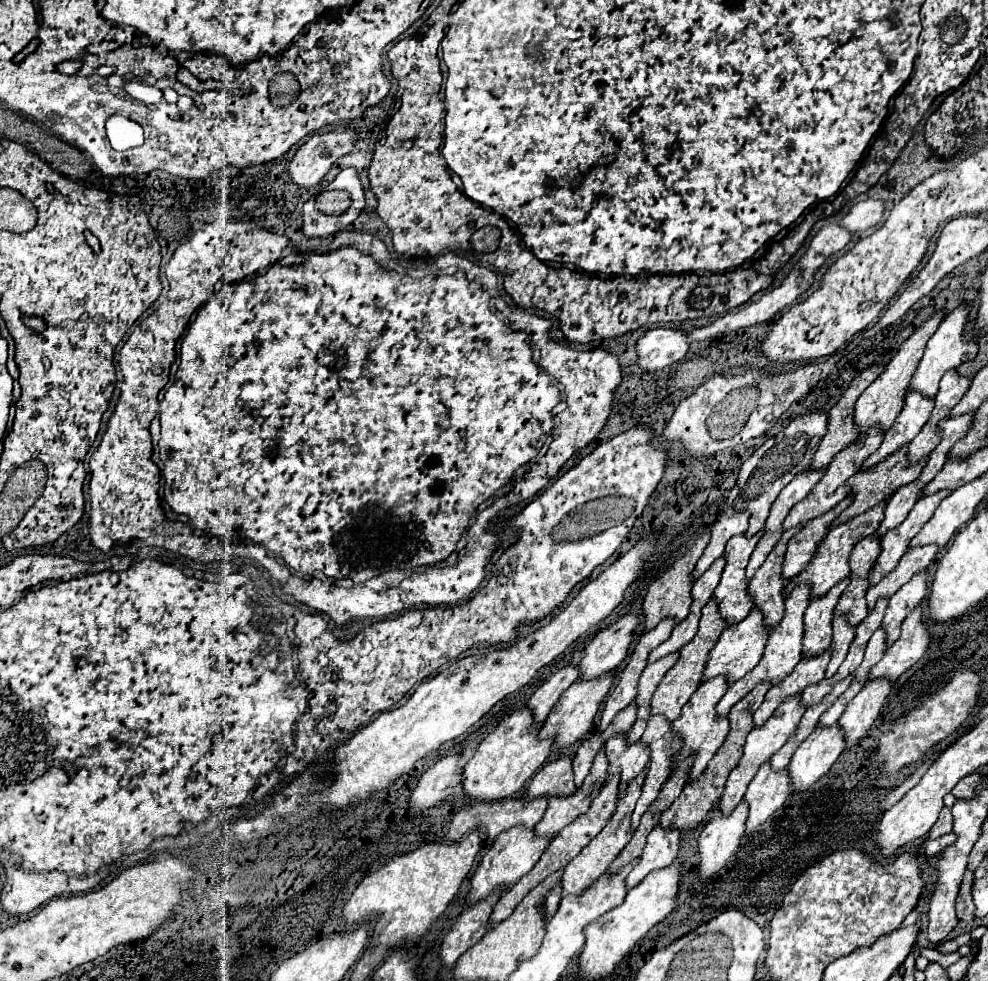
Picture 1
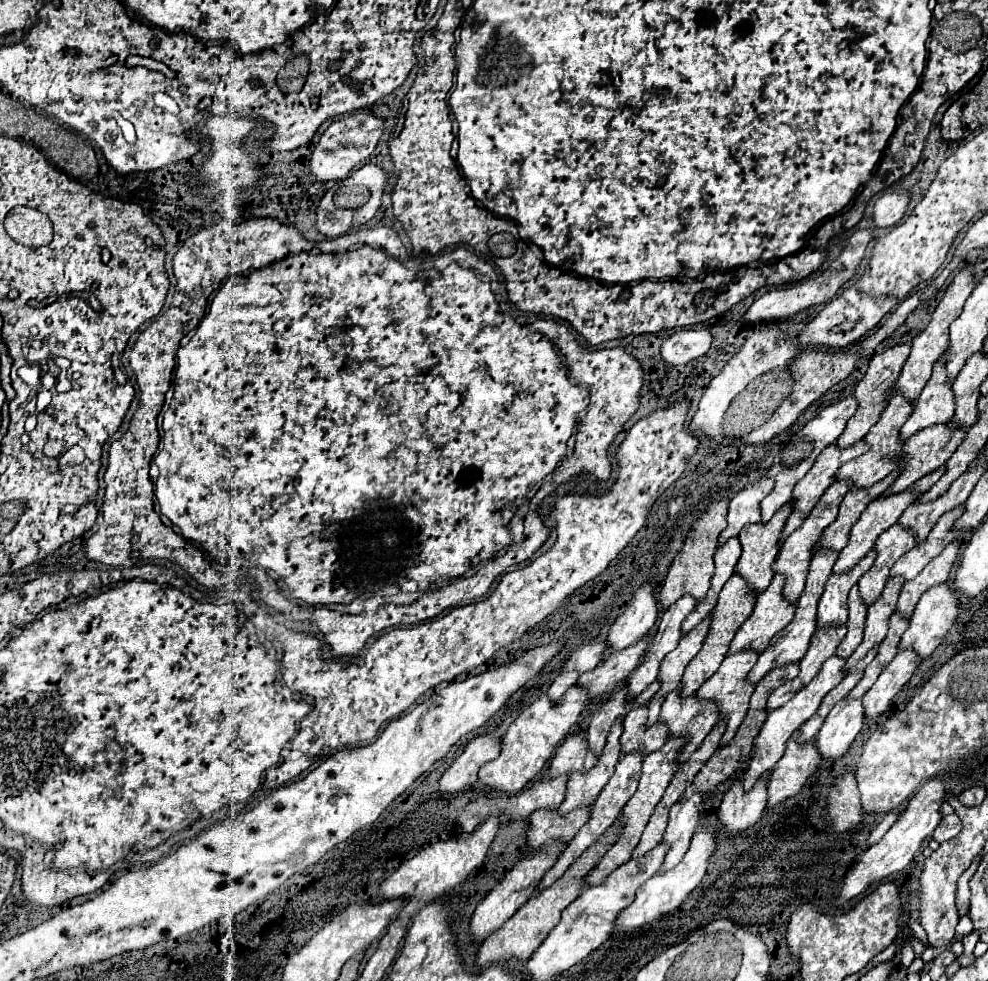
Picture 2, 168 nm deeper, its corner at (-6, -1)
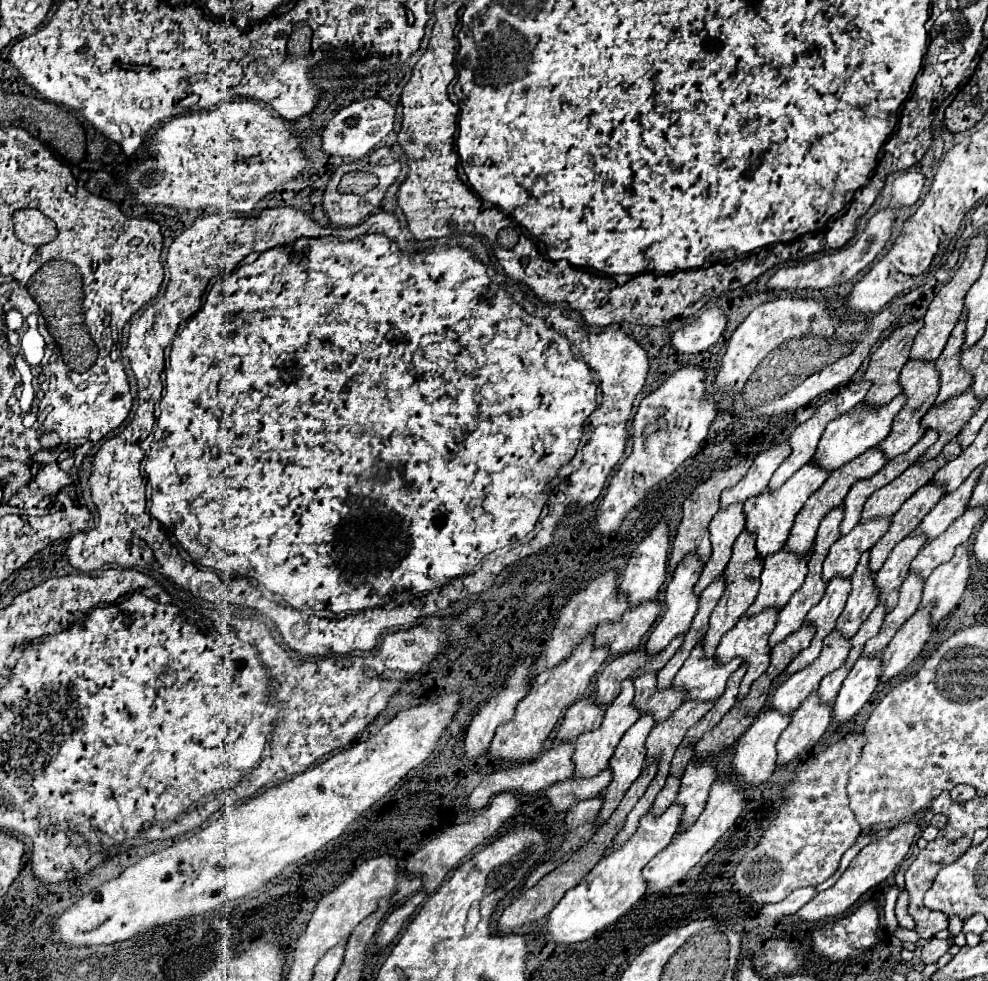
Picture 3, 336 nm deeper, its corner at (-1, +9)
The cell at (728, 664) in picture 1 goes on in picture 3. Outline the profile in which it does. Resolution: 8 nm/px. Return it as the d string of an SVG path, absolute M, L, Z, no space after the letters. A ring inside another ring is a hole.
M784 548L764 558L760 592L744 616L756 616L766 608L778 608L778 610L784 608L790 596L802 586L806 578L806 572L808 572L806 562L808 562L808 556L798 558L796 554Z

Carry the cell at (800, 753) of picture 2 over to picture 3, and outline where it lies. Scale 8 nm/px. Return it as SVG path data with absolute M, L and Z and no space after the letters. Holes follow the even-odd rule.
M812 692L800 708L792 714L788 728L782 732L778 740L778 766L786 766L788 762L798 760L802 754L810 752L820 736L826 732L832 718L832 708L828 704L820 704L818 694Z

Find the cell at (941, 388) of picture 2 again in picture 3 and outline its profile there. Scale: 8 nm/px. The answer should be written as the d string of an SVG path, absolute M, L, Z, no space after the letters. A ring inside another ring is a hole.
M962 314L960 322L952 330L942 354L938 356L938 360L934 360L934 366L940 374L940 392L936 396L934 406L940 406L950 398L960 396L972 384L970 372L960 370L960 346L964 342L964 322L966 322L966 314Z

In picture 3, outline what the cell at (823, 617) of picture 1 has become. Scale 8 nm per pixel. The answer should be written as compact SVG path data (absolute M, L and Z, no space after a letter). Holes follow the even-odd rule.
M876 518L876 520L868 520L864 524L858 524L852 532L848 532L846 536L840 536L832 544L832 548L824 560L822 580L828 582L828 580L832 580L832 576L850 578L862 552L870 550L886 534L888 524L890 524L890 518Z

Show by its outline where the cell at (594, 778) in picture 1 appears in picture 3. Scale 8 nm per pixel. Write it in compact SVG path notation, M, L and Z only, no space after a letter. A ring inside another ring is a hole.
M624 680L624 682L622 682L622 692L620 692L618 698L606 708L606 716L604 716L600 728L582 734L582 736L576 740L576 750L574 750L574 756L572 756L572 762L574 762L574 778L592 778L592 776L600 774L600 772L608 766L608 760L612 758L614 748L618 746L620 738L622 738L624 732L630 728L630 724L636 722L636 718L640 716L638 710L632 708L632 698L634 698L634 684L632 684L632 680Z

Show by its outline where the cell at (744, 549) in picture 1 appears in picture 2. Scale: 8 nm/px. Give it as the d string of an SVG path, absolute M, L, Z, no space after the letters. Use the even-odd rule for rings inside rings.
M793 500L781 506L777 514L767 522L747 524L741 534L743 554L735 566L735 572L741 574L755 592L763 592L773 578L773 562L781 550L781 530L793 510Z

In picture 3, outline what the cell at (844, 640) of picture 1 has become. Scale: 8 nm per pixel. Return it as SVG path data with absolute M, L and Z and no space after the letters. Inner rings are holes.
M864 552L864 556L860 558L850 580L852 580L852 592L836 624L836 630L842 632L846 638L858 632L860 624L870 616L870 612L876 608L876 602L878 602L876 600L878 590L874 586L872 572L868 570L868 552Z

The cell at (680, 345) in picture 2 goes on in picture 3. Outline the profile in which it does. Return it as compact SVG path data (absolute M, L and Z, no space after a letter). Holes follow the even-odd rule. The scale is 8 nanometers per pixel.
M704 310L702 316L672 336L672 346L678 352L702 352L718 342L726 328L726 316L722 310Z

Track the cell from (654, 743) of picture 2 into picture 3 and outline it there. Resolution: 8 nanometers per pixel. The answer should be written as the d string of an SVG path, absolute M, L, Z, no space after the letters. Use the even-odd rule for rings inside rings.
M642 674L634 678L634 688L634 708L640 714L652 714L656 724L660 724L660 720L666 720L684 702L682 692L672 692L670 688L658 690L656 674Z

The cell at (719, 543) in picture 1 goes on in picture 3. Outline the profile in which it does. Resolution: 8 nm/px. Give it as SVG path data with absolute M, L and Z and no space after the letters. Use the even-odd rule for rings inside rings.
M778 444L778 446L772 446L770 450L760 452L754 458L752 468L746 472L746 476L734 488L726 490L720 496L720 508L728 508L732 504L744 502L744 500L764 492L766 486L768 486L768 480L772 478L772 474L776 472L776 468L782 464L782 460L788 454L790 454L788 444Z

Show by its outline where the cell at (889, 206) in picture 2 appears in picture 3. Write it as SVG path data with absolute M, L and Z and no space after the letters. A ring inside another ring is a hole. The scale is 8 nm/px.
M904 172L892 182L892 198L900 206L912 206L924 186L924 174L922 172Z

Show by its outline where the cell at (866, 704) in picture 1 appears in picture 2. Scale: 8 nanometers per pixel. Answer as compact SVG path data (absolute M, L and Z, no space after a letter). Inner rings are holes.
M913 648L899 650L899 654L891 660L891 664L881 672L873 688L863 696L867 720L875 720L877 716L881 716L881 712L890 708L893 696L909 682L917 666L919 656Z

